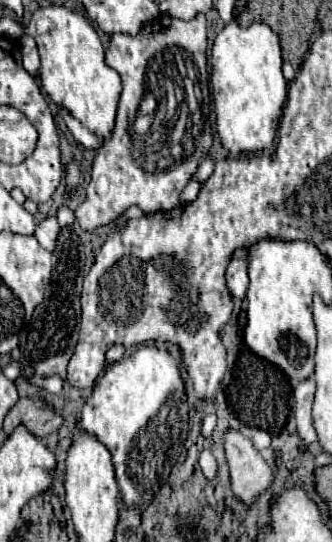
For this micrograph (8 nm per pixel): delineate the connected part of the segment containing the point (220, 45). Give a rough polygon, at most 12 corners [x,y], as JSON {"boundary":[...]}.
{"boundary":[[230,21],[214,39],[216,131],[272,147],[286,101],[278,35]]}

